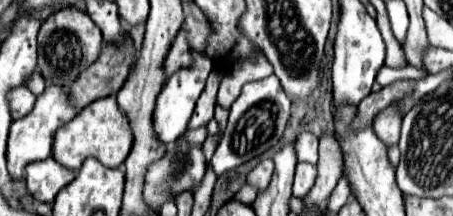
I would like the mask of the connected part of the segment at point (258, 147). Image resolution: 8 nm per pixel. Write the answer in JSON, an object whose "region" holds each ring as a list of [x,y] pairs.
{"region":[[[269,75],[265,79],[243,85],[241,95],[231,105],[225,135],[223,135],[221,143],[217,145],[215,155],[211,159],[211,169],[215,171],[215,175],[219,177],[251,159],[263,155],[271,147],[275,147],[283,137],[289,117],[291,117],[291,99],[285,95],[285,91],[281,89],[281,83],[275,75]]]}

